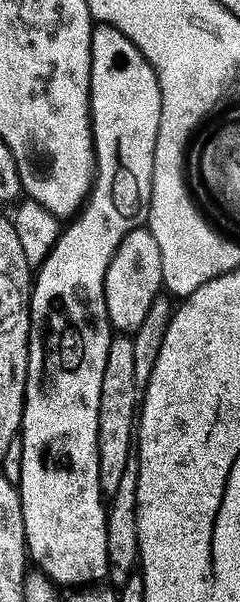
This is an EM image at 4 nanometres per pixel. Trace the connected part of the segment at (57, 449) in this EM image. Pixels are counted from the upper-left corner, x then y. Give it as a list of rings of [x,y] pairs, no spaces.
[[[97,23],[92,30],[92,61],[90,62],[90,114],[92,115],[92,154],[94,157],[94,175],[92,186],[86,203],[75,216],[61,227],[54,246],[46,254],[46,258],[35,269],[34,279],[28,297],[28,373],[26,374],[26,398],[24,413],[20,423],[18,449],[20,448],[20,476],[18,487],[22,498],[22,519],[26,521],[26,546],[28,559],[53,584],[63,586],[92,586],[109,575],[108,535],[106,534],[106,500],[100,491],[98,482],[98,398],[102,394],[102,370],[106,370],[106,350],[110,350],[110,342],[114,335],[112,323],[108,320],[106,310],[106,270],[110,266],[110,258],[118,250],[122,238],[130,234],[130,230],[141,227],[145,219],[148,203],[152,201],[152,175],[154,174],[154,142],[158,142],[158,118],[162,118],[162,94],[158,86],[158,78],[150,66],[150,62],[122,34],[110,24]]]

